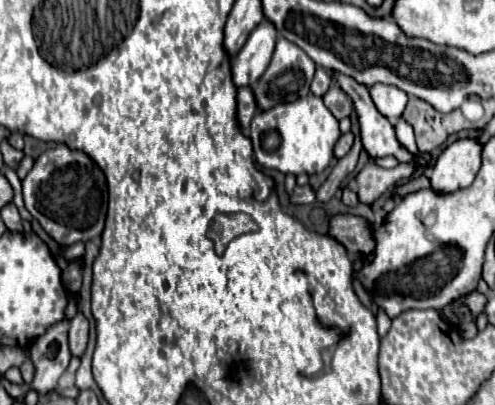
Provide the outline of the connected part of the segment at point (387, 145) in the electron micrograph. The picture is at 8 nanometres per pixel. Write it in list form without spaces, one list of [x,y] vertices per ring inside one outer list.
[[[339,75],[339,85],[353,99],[353,107],[357,111],[361,125],[361,141],[365,151],[371,157],[393,155],[399,163],[411,163],[415,155],[409,153],[399,143],[393,123],[387,117],[381,117],[381,113],[377,113],[377,107],[373,105],[367,87],[345,75]]]

